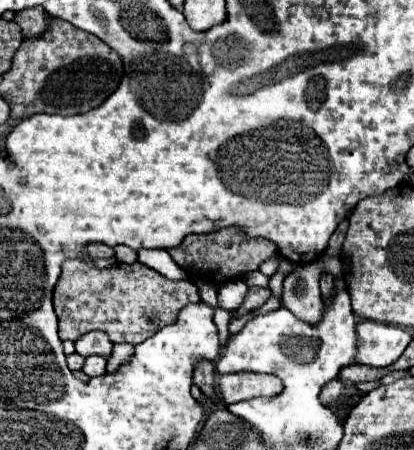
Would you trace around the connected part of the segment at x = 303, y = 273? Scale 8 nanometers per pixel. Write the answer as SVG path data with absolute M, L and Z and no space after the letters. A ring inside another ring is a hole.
M324 258L324 262L310 262L296 266L294 272L290 272L284 278L284 290L282 290L282 306L288 308L296 318L316 324L320 322L324 314L324 300L318 288L318 280L322 270L328 270L332 274L342 272L342 264L338 258Z

